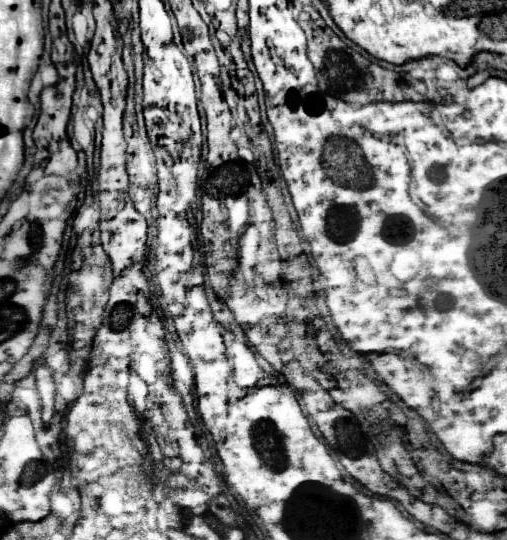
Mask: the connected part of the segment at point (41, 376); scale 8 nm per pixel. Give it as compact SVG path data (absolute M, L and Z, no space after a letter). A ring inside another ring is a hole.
M38 366L34 370L38 392L42 396L42 426L48 428L50 420L54 416L54 380L52 374L46 370L46 366Z

